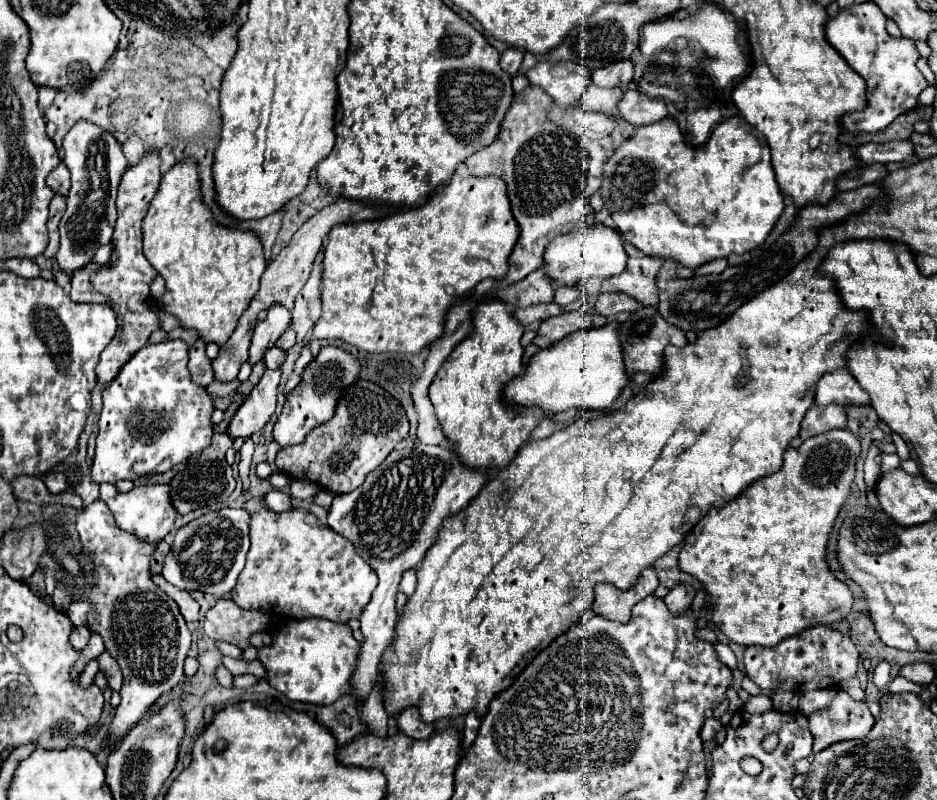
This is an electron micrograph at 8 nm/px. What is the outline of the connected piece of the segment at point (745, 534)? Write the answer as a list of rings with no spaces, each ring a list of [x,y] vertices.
[[[830,430],[830,432],[824,432],[820,436],[812,436],[808,440],[802,442],[800,448],[788,448],[788,452],[784,452],[784,464],[782,468],[776,472],[776,474],[770,474],[766,478],[760,478],[756,480],[754,484],[748,486],[748,490],[744,490],[740,496],[736,496],[732,502],[728,502],[726,506],[722,508],[712,508],[694,528],[692,532],[686,536],[684,540],[684,546],[680,550],[680,556],[678,556],[678,568],[682,572],[688,572],[692,576],[696,576],[706,594],[710,596],[710,608],[712,608],[712,622],[734,642],[734,644],[740,644],[740,646],[750,646],[750,644],[760,644],[760,646],[776,646],[778,642],[786,640],[786,636],[792,636],[792,634],[798,634],[810,626],[816,626],[816,624],[834,624],[842,618],[846,618],[846,614],[850,612],[852,608],[852,602],[854,602],[854,596],[852,592],[848,590],[848,586],[840,580],[836,580],[830,570],[828,570],[828,564],[826,564],[826,542],[828,542],[828,536],[832,532],[832,526],[834,526],[834,520],[842,508],[842,504],[846,502],[846,498],[850,496],[850,486],[852,486],[852,480],[854,480],[854,458],[858,458],[860,454],[860,442],[856,440],[856,436],[852,436],[852,432],[848,430]]]

